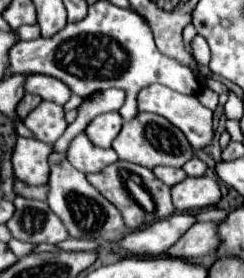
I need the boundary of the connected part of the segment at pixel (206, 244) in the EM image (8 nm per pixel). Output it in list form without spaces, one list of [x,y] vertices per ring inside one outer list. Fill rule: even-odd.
[[[206,221],[196,223],[170,251],[170,257],[182,257],[182,259],[196,259],[204,255],[212,255],[218,251],[220,235],[218,235],[218,223],[220,221]]]

